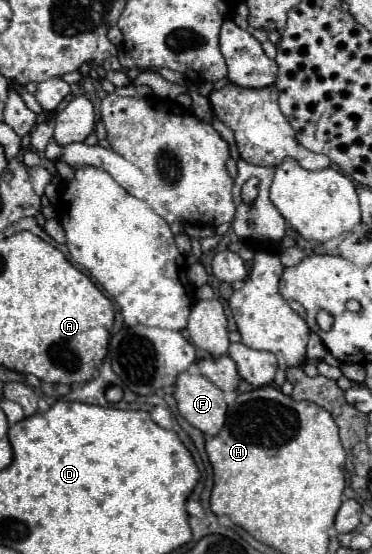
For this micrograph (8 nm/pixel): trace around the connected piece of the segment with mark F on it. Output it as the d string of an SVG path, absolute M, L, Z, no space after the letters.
M183 371L177 377L175 393L179 415L205 435L217 435L225 423L227 403L223 391L207 377Z

